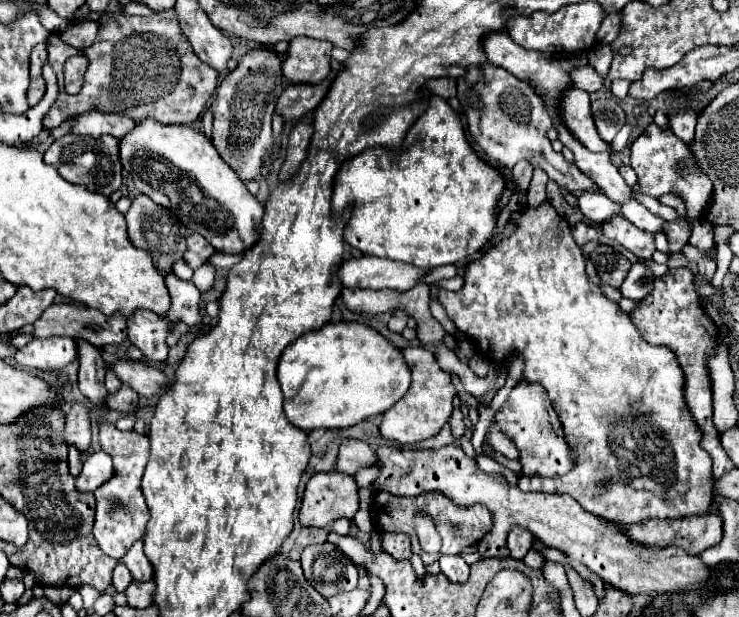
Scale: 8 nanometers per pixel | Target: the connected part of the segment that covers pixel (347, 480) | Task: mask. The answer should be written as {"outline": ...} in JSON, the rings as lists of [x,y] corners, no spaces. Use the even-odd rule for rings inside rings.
{"outline":[[[318,472],[304,490],[300,524],[328,528],[336,518],[352,518],[358,510],[358,486],[354,476],[340,472]]]}

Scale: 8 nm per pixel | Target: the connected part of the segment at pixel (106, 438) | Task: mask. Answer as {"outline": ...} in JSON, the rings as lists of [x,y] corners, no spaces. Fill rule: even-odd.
{"outline":[[[100,418],[98,420],[98,440],[100,440],[102,450],[110,454],[114,460],[114,476],[108,482],[104,482],[100,490],[94,492],[96,522],[94,522],[92,534],[104,554],[120,560],[136,540],[142,540],[146,522],[150,518],[144,494],[140,490],[142,474],[144,474],[144,468],[150,456],[150,438],[148,434],[138,434],[136,430],[122,432],[108,420]]]}

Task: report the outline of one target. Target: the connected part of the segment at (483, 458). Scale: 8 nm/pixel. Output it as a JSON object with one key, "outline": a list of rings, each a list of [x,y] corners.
{"outline":[[[476,452],[475,454],[475,460],[478,464],[478,467],[480,470],[486,473],[500,473],[504,476],[506,476],[506,479],[510,484],[513,486],[516,485],[516,474],[513,473],[511,470],[506,468],[505,466],[499,464],[495,460],[489,458],[486,454],[479,454]]]}

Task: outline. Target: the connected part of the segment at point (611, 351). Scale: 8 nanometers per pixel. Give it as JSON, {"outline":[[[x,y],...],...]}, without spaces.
{"outline":[[[542,202],[538,208],[528,208],[524,206],[522,210],[514,212],[510,216],[510,222],[516,224],[516,230],[508,236],[502,238],[492,250],[488,250],[482,258],[474,260],[468,264],[466,268],[466,276],[464,276],[464,286],[458,292],[450,292],[450,290],[440,290],[438,298],[440,304],[444,306],[446,314],[450,316],[450,320],[456,324],[458,330],[462,330],[470,340],[474,340],[476,348],[488,356],[488,360],[496,360],[500,364],[508,364],[512,354],[520,356],[524,360],[524,370],[522,370],[522,380],[528,382],[540,382],[562,424],[564,424],[564,432],[568,436],[568,442],[574,450],[574,456],[578,458],[576,466],[572,468],[572,472],[558,476],[558,478],[540,478],[540,476],[520,476],[518,486],[522,490],[532,490],[532,492],[546,492],[546,494],[554,494],[554,492],[562,492],[562,494],[570,494],[576,502],[580,502],[580,506],[592,514],[600,514],[602,518],[610,518],[612,522],[626,522],[626,524],[636,524],[636,522],[644,522],[650,518],[682,518],[686,514],[704,514],[710,504],[712,504],[712,458],[708,456],[708,452],[704,448],[700,448],[700,428],[696,426],[696,420],[692,418],[686,402],[684,402],[684,372],[678,364],[676,354],[668,348],[668,346],[652,346],[648,344],[642,334],[638,332],[638,328],[634,326],[632,318],[628,312],[624,312],[618,302],[612,302],[604,296],[600,284],[592,284],[588,280],[586,274],[586,258],[580,250],[580,246],[574,242],[572,238],[572,228],[570,224],[554,210],[554,206],[550,202]]]}

